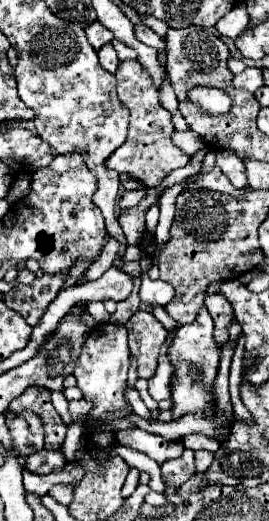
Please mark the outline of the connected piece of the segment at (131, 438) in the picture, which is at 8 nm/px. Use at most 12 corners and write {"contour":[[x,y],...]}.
{"contour":[[136,428],[122,432],[122,444],[158,464],[184,452],[180,442]]}

